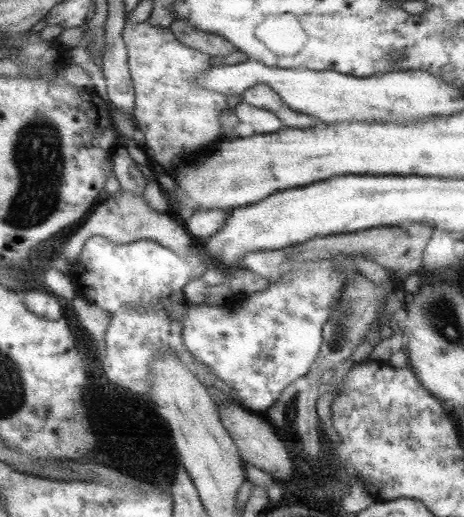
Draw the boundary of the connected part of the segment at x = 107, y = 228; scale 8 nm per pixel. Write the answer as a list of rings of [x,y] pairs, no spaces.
[[[116,190],[102,203],[94,205],[92,215],[86,219],[86,223],[74,233],[66,243],[64,249],[53,259],[54,269],[69,275],[71,265],[77,260],[77,252],[82,247],[84,239],[91,235],[107,237],[116,244],[131,242],[134,240],[152,240],[173,251],[178,257],[187,257],[191,253],[195,238],[186,231],[185,227],[178,224],[174,218],[165,213],[158,213],[146,204],[141,195],[132,194],[129,191]]]

